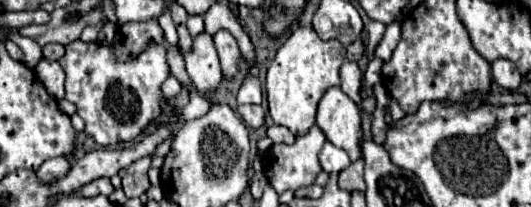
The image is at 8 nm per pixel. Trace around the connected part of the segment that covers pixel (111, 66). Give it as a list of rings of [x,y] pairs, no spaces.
[[[76,41],[66,45],[66,55],[60,59],[60,65],[66,73],[66,87],[64,87],[66,99],[76,105],[76,113],[86,121],[84,133],[90,135],[100,147],[110,147],[122,141],[136,139],[144,131],[144,127],[162,111],[164,97],[160,93],[160,85],[168,77],[168,61],[166,61],[166,47],[158,43],[148,43],[144,55],[138,55],[130,61],[116,61],[112,45]]]

